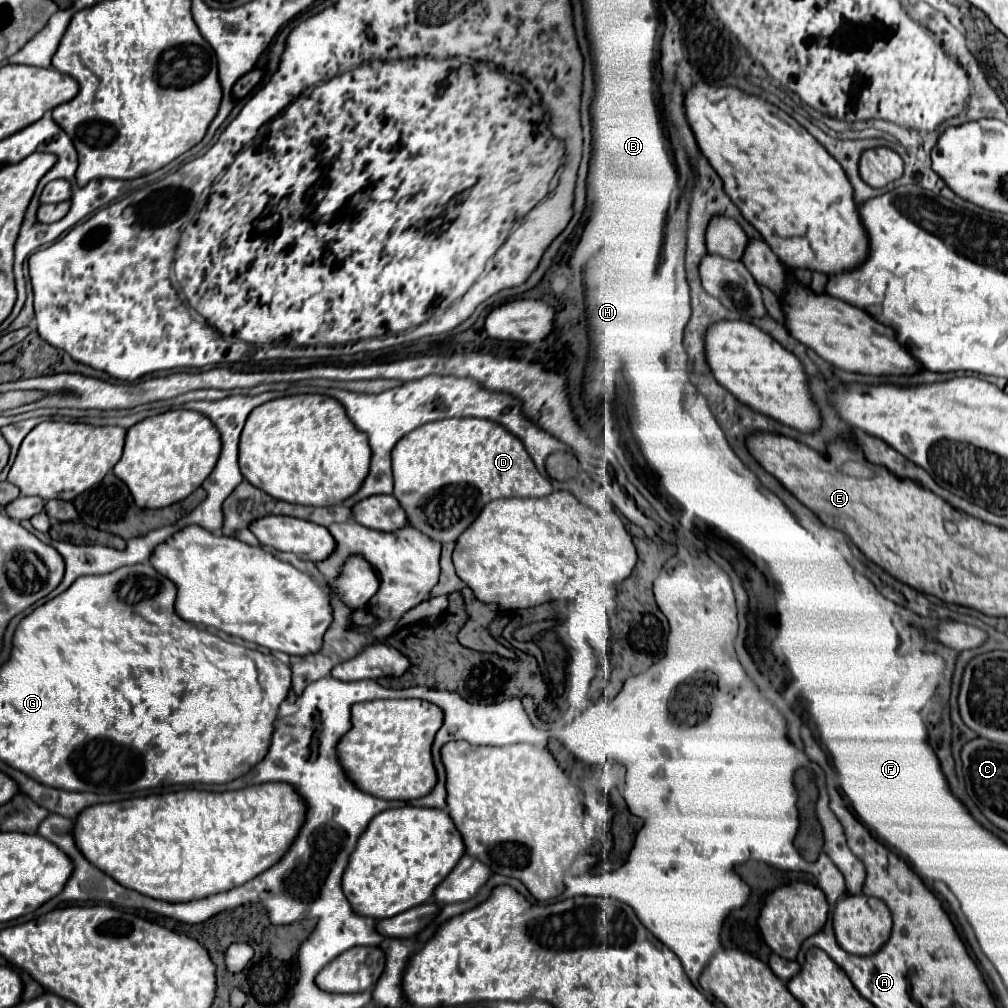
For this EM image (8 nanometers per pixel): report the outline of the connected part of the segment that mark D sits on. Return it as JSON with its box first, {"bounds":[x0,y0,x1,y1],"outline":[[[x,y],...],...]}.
{"bounds":[391,418,553,544],"outline":[[[445,418],[423,424],[403,436],[391,452],[393,458],[393,496],[401,502],[401,508],[407,514],[407,524],[421,530],[425,536],[433,538],[439,544],[455,542],[457,536],[479,516],[481,508],[497,498],[517,496],[547,496],[553,488],[547,478],[543,478],[525,446],[517,436],[501,428],[491,420],[479,418]]]}

